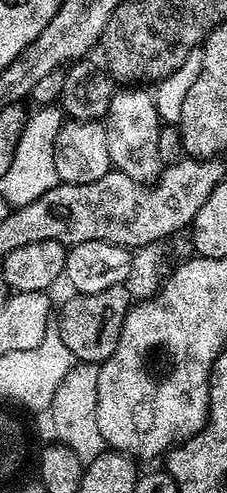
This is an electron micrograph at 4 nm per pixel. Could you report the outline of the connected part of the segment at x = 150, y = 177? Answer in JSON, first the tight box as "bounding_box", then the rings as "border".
{"bounding_box":[104,86,164,185],"border":[[[126,86],[123,92],[115,91],[110,98],[110,105],[104,117],[106,130],[106,149],[111,165],[115,169],[128,174],[141,184],[153,185],[158,179],[164,165],[160,160],[157,146],[160,121],[158,108],[154,100],[145,92],[142,86]]]}

